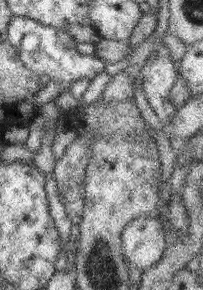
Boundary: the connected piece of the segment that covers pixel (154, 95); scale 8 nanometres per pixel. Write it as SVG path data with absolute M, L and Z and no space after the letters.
M160 46L157 50L154 50L149 59L146 60L146 64L142 67L140 73L144 76L142 85L148 103L155 111L159 121L164 125L169 124L178 109L169 100L169 91L177 78L177 64L170 58L167 46Z

